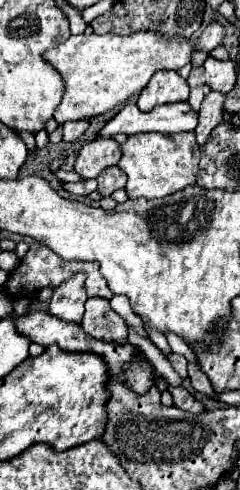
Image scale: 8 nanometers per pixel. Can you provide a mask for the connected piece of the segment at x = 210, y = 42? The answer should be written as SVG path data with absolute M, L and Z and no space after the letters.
M212 22L196 40L196 46L190 48L190 42L184 38L166 40L162 34L154 32L136 32L130 36L118 34L80 34L70 36L62 46L44 52L44 60L64 78L64 98L56 106L54 120L64 124L68 120L88 120L92 116L104 114L118 104L124 104L134 92L140 92L148 80L158 70L180 70L184 64L190 64L194 50L204 50L210 54L224 40L224 26Z

